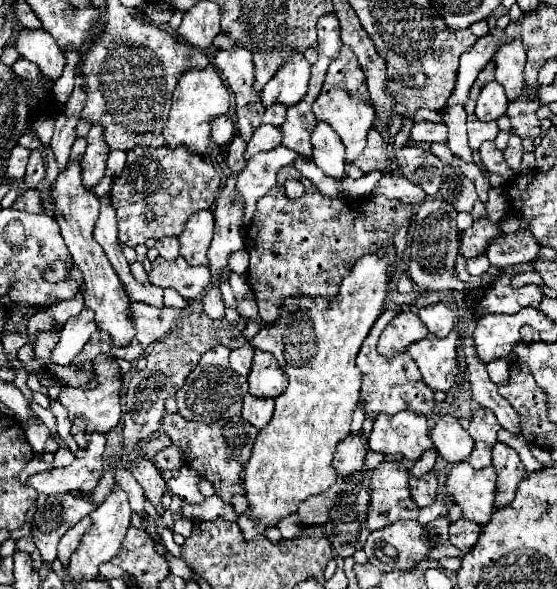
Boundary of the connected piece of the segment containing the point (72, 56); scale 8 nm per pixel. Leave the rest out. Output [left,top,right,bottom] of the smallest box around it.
[51,48,78,106]

